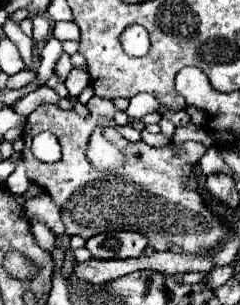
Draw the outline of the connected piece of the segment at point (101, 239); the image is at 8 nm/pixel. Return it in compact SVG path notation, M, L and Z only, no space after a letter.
M135 231L99 233L87 239L85 245L93 259L127 259L139 257L147 247L147 237Z

